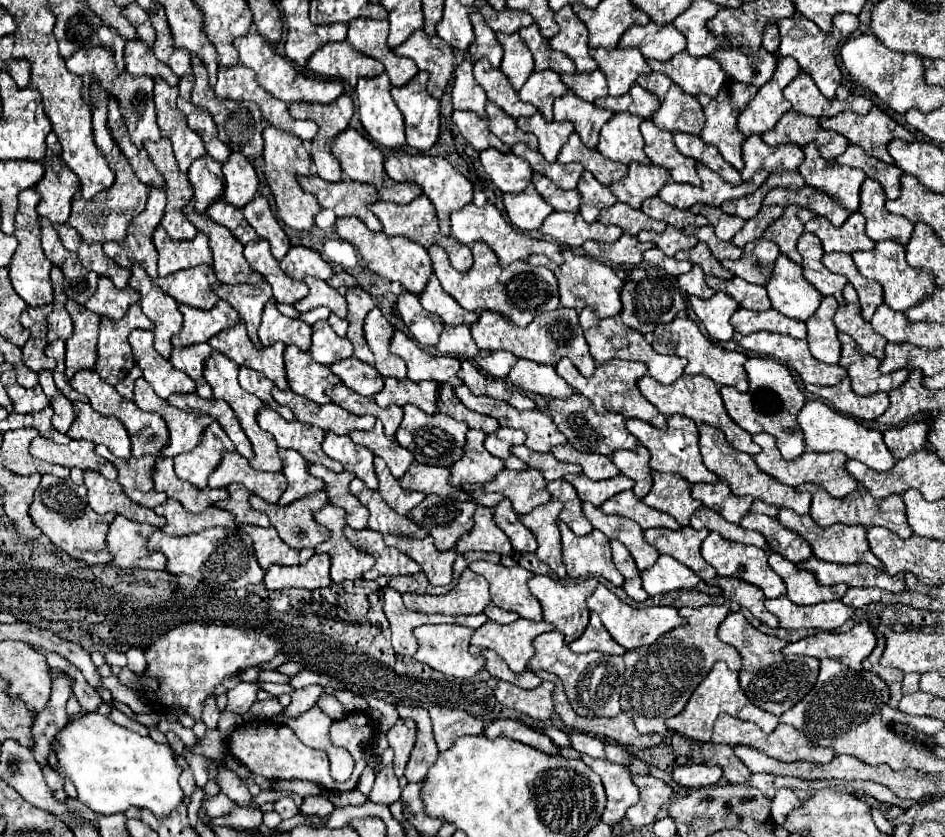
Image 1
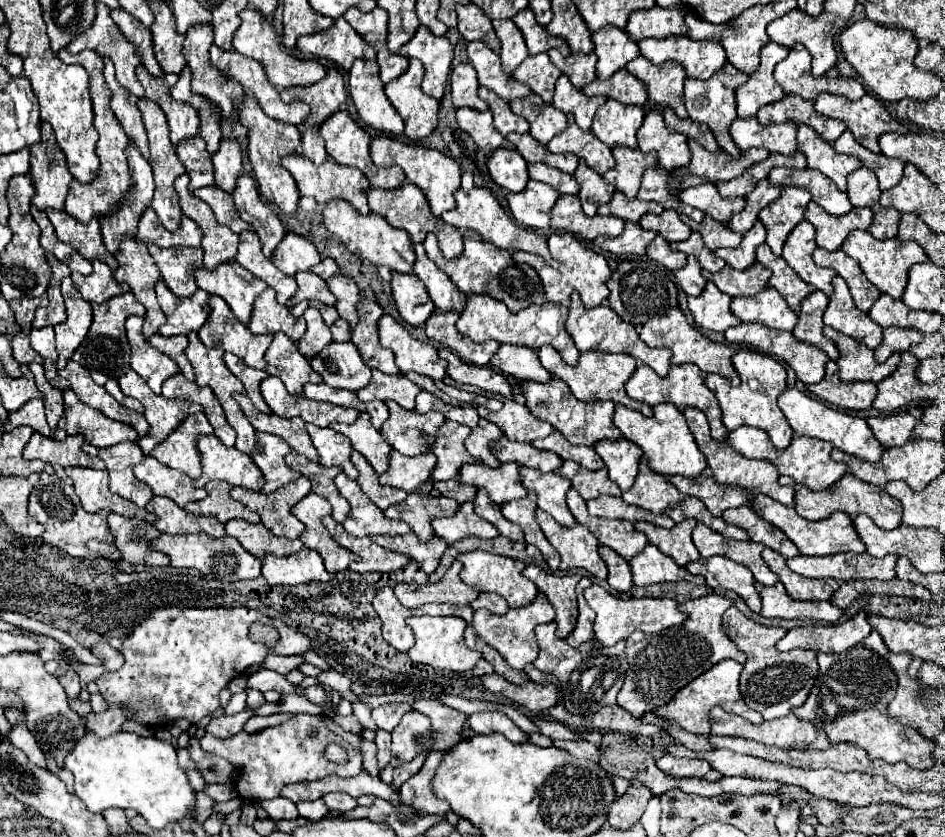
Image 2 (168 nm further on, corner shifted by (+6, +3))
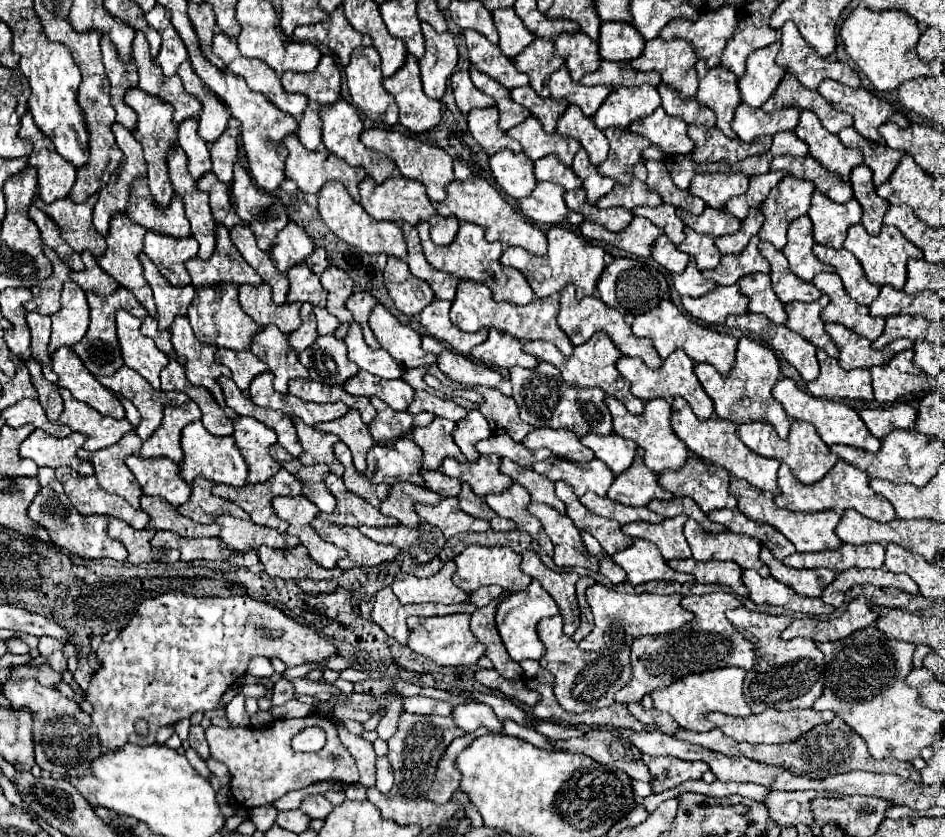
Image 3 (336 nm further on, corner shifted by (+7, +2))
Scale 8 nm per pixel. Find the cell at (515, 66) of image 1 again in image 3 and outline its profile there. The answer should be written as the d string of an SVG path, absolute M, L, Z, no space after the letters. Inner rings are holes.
M498 8L492 12L492 16L500 34L498 46L504 56L508 58L518 56L534 40L534 34L530 34L530 30L522 24L514 8Z

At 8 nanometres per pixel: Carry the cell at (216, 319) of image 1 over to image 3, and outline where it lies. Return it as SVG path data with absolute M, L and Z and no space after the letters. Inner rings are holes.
M142 252L138 254L138 260L144 268L144 278L148 280L150 288L154 292L154 302L156 302L156 310L158 310L158 328L168 330L176 316L186 314L190 302L196 296L196 290L192 286L172 286L158 272L154 262L148 256L144 256Z

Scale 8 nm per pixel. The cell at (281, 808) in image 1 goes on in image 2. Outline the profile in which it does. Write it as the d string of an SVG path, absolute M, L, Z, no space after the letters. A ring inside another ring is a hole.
M275 797L275 799L263 799L259 801L259 805L269 813L269 817L273 819L297 819L297 807L295 803L291 803L285 797Z

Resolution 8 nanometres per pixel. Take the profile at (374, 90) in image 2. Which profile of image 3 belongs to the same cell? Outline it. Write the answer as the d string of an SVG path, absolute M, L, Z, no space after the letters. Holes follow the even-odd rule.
M358 46L350 54L350 64L344 68L348 90L352 94L352 104L362 110L362 114L376 122L376 124L388 124L394 126L398 122L398 106L394 104L394 98L384 90L382 86L382 74L380 74L380 54L374 46Z

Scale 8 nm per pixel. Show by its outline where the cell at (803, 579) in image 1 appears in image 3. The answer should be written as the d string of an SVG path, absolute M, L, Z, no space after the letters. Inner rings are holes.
M766 546L760 548L760 558L770 568L770 574L776 580L788 584L792 590L796 590L802 596L818 598L822 594L822 590L836 578L836 574L830 568L814 568L814 570L788 568L780 560L776 560Z

